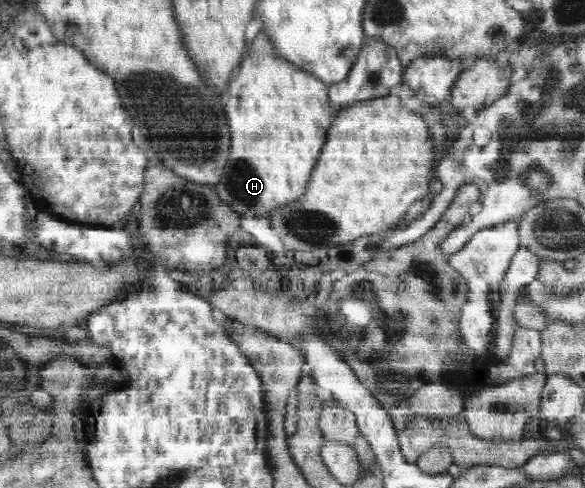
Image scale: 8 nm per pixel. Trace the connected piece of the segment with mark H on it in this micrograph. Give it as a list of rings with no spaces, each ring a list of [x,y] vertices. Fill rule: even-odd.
[[[260,31],[256,35],[247,56],[242,59],[227,85],[224,111],[231,137],[230,163],[226,164],[221,181],[216,185],[220,200],[224,199],[232,211],[240,211],[240,217],[244,217],[244,213],[254,213],[256,217],[268,218],[268,211],[286,208],[305,195],[312,167],[316,167],[316,159],[320,157],[326,133],[334,119],[329,89],[330,86],[315,75],[282,59],[266,32]]]

